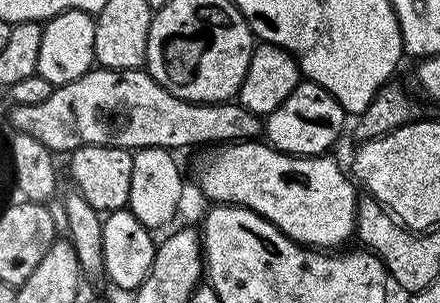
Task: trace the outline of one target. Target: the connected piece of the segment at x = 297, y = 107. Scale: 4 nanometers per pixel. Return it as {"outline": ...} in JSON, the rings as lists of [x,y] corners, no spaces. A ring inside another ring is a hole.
{"outline":[[[301,81],[290,97],[268,114],[262,131],[265,136],[268,134],[267,142],[286,155],[324,155],[335,145],[344,127],[344,118],[344,106],[329,91],[311,81]]]}

